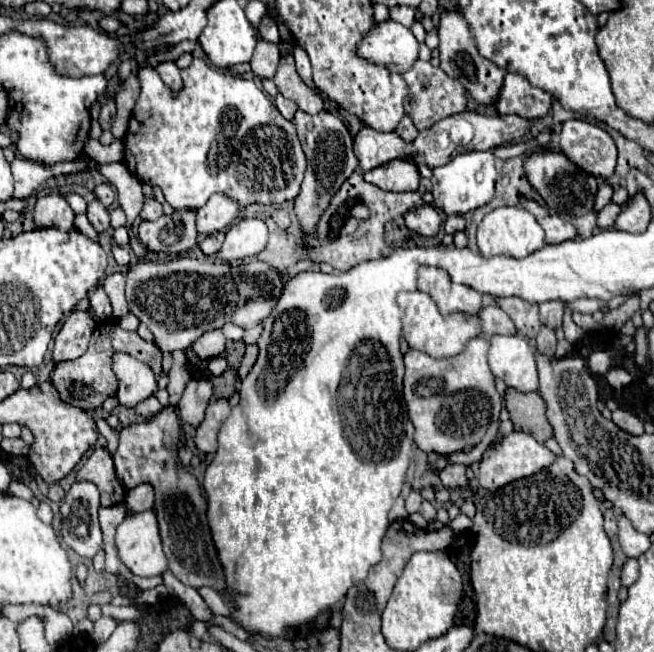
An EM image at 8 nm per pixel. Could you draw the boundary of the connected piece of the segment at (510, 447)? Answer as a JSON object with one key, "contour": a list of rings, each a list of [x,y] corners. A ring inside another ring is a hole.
{"contour":[[[514,431],[504,437],[496,447],[484,451],[476,477],[484,489],[496,491],[516,479],[524,479],[538,473],[540,469],[546,469],[548,465],[552,465],[552,461],[556,461],[556,455],[544,443],[538,443],[534,437],[528,437],[528,433]]]}

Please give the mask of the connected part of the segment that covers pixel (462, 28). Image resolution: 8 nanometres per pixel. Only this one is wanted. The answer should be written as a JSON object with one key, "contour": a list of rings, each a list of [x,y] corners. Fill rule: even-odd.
{"contour":[[[442,11],[440,15],[440,23],[438,23],[438,37],[440,37],[440,67],[450,75],[460,79],[460,83],[464,85],[464,89],[478,101],[478,103],[494,103],[502,81],[504,81],[504,71],[488,61],[486,57],[482,57],[476,49],[476,41],[474,35],[468,29],[468,23],[464,21],[464,17],[458,11]]]}

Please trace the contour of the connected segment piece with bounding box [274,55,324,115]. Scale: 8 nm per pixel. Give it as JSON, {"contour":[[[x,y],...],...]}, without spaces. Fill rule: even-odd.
{"contour":[[[284,57],[280,59],[280,65],[278,65],[278,71],[274,75],[274,83],[276,87],[280,89],[280,93],[288,99],[292,99],[302,111],[310,113],[310,115],[316,115],[324,109],[322,105],[322,97],[318,93],[314,93],[302,79],[300,75],[296,73],[296,67],[294,67],[294,57]]]}

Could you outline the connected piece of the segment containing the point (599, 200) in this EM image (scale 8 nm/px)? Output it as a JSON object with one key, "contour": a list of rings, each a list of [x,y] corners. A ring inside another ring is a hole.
{"contour":[[[602,183],[598,193],[596,193],[596,201],[594,201],[594,211],[600,211],[604,205],[608,205],[612,199],[612,187],[608,183]]]}

